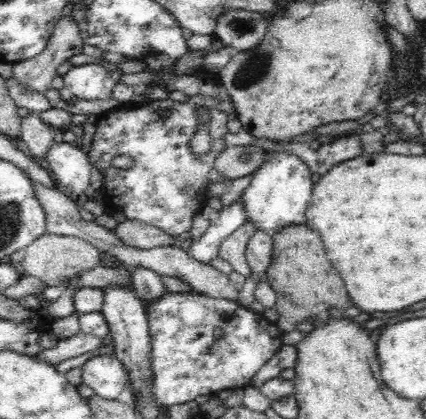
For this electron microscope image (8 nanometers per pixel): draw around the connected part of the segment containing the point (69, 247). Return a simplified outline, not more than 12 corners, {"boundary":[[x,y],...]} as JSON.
{"boundary":[[46,232],[24,249],[21,276],[62,286],[101,264],[98,248]]}

